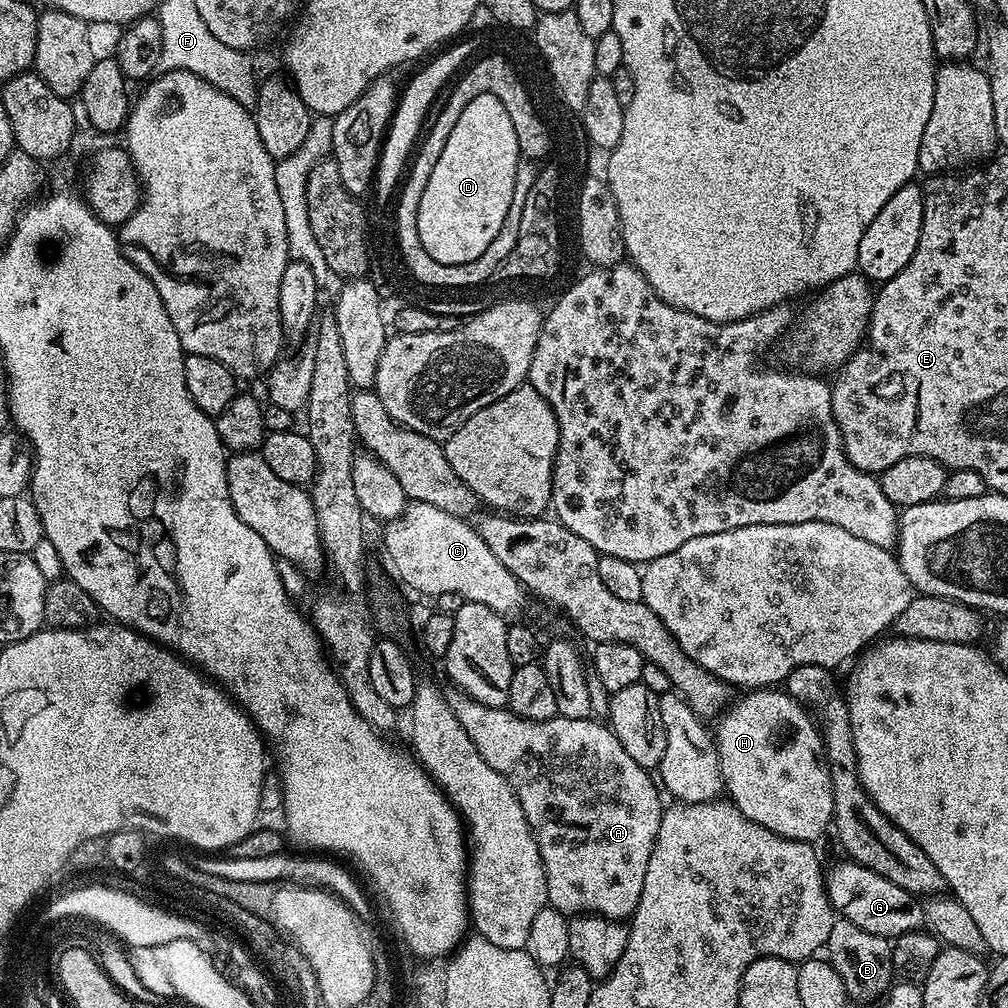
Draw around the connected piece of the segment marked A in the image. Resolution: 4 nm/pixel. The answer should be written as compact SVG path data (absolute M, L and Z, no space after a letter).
M459 690L449 691L447 697L448 705L454 710L458 722L462 722L462 728L466 730L466 734L470 734L470 740L474 742L474 746L478 746L478 752L482 754L482 758L486 758L486 762L490 762L490 766L494 766L494 770L498 770L498 774L502 774L516 791L516 797L526 814L526 820L530 822L532 832L536 835L538 850L542 854L542 862L546 870L548 904L556 907L560 912L565 912L565 917L568 918L591 914L605 916L608 920L627 921L638 906L638 898L642 898L642 881L646 878L646 866L650 863L650 850L654 850L654 842L658 838L658 826L664 817L665 805L660 804L661 789L653 773L647 768L638 766L638 762L634 762L634 758L630 758L630 754L622 750L622 742L618 742L611 727L599 719L566 718L558 714L549 720L531 720L514 714L507 706L502 708L486 706L482 702L470 699Z

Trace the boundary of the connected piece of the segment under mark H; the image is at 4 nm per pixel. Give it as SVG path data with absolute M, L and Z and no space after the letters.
M776 686L754 688L743 693L741 700L733 699L721 711L714 724L714 739L720 769L724 779L724 792L750 822L766 826L787 840L816 842L824 831L829 831L834 814L834 790L830 782L828 759L824 756L824 738L814 723L811 711L795 700L786 690Z

